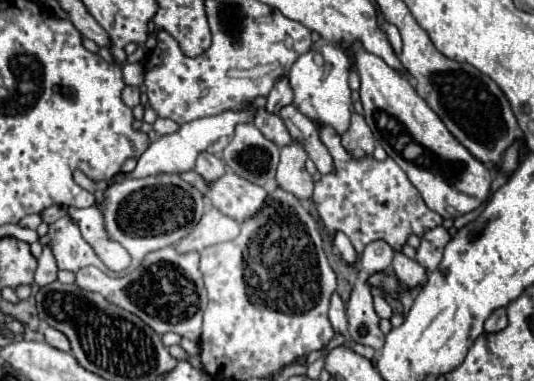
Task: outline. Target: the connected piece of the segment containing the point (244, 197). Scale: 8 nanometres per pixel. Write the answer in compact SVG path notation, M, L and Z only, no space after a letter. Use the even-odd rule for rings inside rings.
M196 171L180 173L180 177L186 183L194 185L216 209L220 209L222 213L226 213L236 221L244 221L252 217L262 207L264 197L268 195L262 187L234 175L232 171L228 171L218 181L212 183L208 183Z

